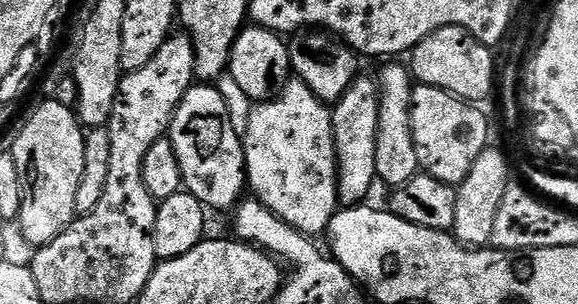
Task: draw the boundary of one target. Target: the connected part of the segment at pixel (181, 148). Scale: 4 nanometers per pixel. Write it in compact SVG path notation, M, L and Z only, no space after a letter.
M194 85L182 97L172 118L170 138L174 153L178 153L178 165L182 165L182 177L188 194L205 208L224 211L235 208L246 191L246 154L242 138L234 133L230 114L222 93L216 85Z

